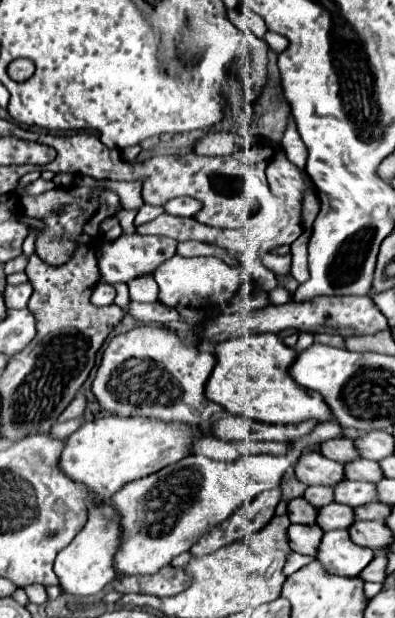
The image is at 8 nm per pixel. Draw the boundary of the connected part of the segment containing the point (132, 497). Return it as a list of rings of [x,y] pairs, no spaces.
[[[325,421],[315,427],[313,433],[295,443],[287,455],[247,455],[237,461],[215,461],[205,455],[191,455],[173,463],[145,479],[123,485],[113,495],[113,505],[121,513],[123,545],[115,555],[115,569],[123,575],[147,575],[157,573],[169,565],[173,557],[189,551],[211,527],[225,521],[235,509],[257,497],[261,491],[273,489],[281,483],[281,477],[289,465],[301,457],[301,451],[311,443],[341,437],[337,421]]]

